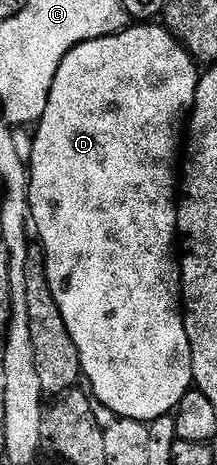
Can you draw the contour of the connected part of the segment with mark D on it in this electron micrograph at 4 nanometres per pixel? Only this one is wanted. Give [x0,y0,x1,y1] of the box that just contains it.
[28,24,201,424]

